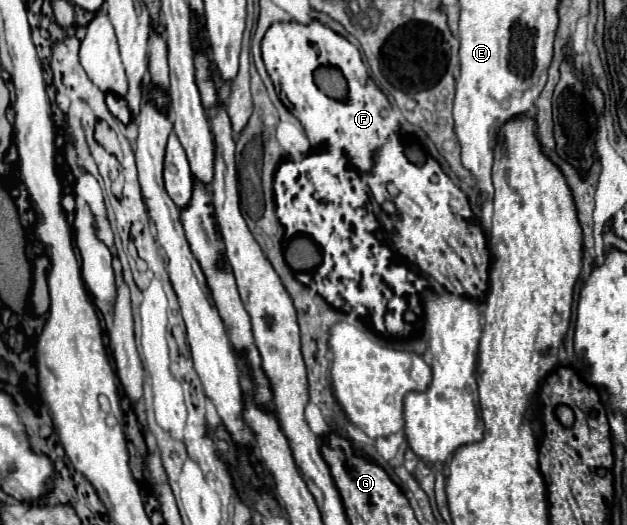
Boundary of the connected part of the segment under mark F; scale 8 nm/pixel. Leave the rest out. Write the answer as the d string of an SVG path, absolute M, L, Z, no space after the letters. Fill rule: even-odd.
M274 23L262 39L262 59L280 101L304 125L314 149L342 149L354 159L354 165L358 165L356 171L368 173L378 147L390 137L400 135L400 125L392 105L388 97L372 83L360 51L348 39L340 37L322 23ZM322 65L332 65L342 71L348 81L348 103L328 99L318 89L314 71Z

